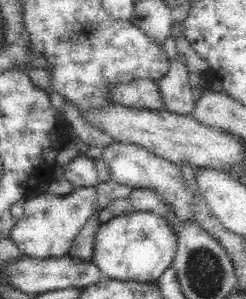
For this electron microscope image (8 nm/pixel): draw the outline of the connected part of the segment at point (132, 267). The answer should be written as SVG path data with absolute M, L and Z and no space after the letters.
M134 211L109 219L107 223L100 223L94 233L92 262L101 270L103 277L121 281L155 282L174 260L177 249L178 236L169 226L165 215L147 211Z

